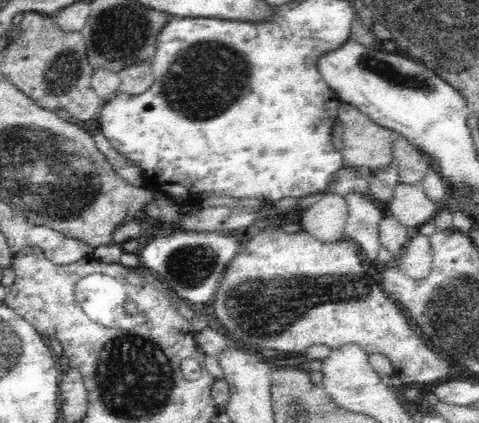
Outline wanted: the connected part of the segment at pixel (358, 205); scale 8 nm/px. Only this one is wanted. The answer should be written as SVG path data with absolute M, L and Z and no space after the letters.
M350 194L346 196L348 202L348 220L344 226L346 240L354 240L362 254L374 264L378 264L378 250L382 246L380 242L380 222L382 222L382 212L378 208L378 202L366 200L360 194Z

